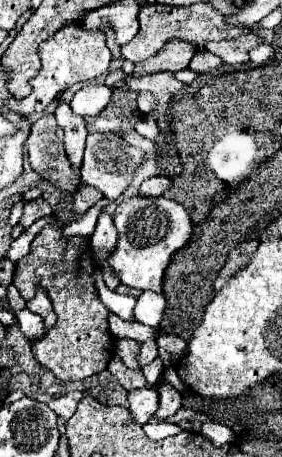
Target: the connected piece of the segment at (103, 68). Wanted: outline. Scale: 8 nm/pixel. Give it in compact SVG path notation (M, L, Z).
M65 25L51 37L49 41L41 43L39 47L41 55L41 71L39 75L31 81L31 95L27 99L21 99L19 111L23 115L31 113L43 113L47 105L57 97L57 93L69 89L75 83L87 83L103 73L107 73L109 63L111 63L111 51L105 45L105 33L103 31L85 31L79 25Z

